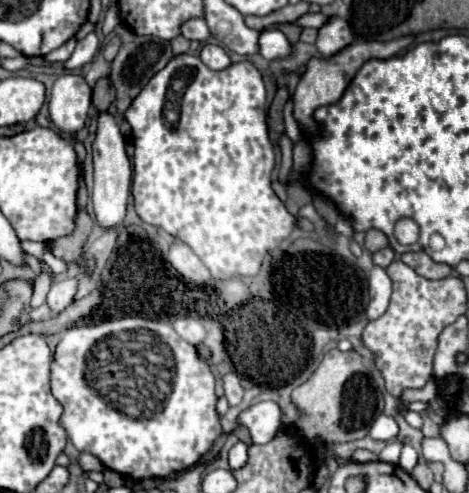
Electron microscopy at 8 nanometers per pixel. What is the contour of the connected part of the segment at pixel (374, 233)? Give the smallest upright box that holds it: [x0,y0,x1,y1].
[364,230,388,252]

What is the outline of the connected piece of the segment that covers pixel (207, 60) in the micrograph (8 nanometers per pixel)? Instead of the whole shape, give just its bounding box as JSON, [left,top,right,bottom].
[200,44,230,70]

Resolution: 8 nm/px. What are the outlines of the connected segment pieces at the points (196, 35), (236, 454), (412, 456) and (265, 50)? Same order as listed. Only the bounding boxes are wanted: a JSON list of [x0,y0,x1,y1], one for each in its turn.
[[182,18,210,42],[228,441,248,470],[400,444,418,472],[260,30,294,60]]

